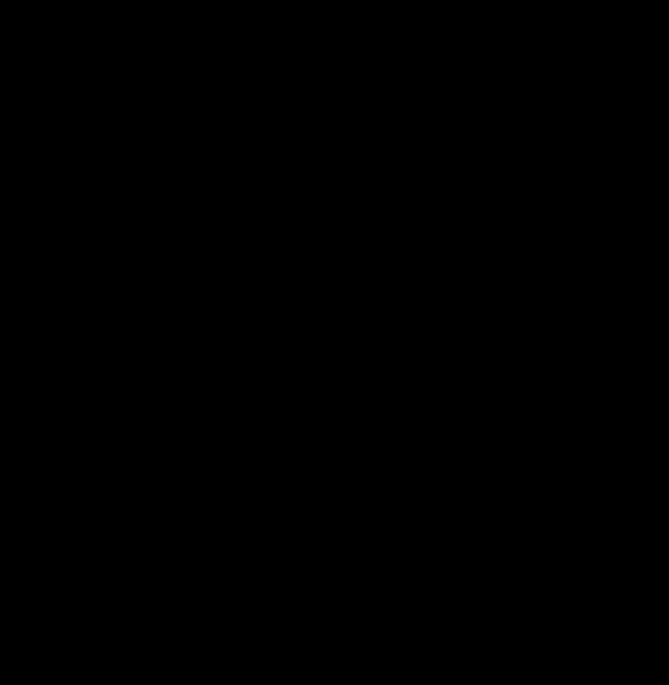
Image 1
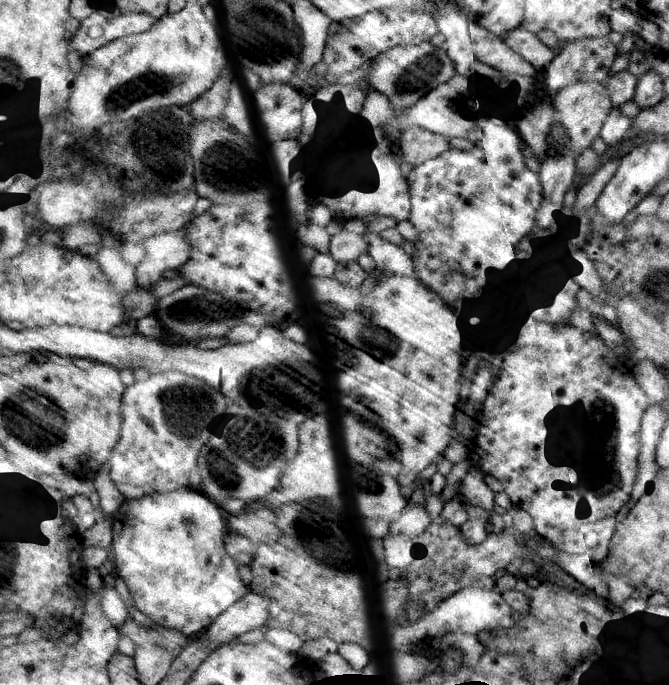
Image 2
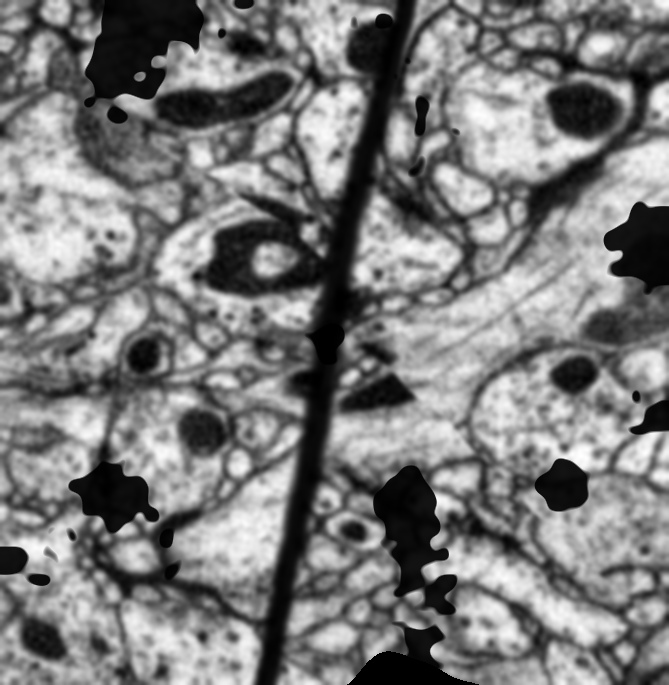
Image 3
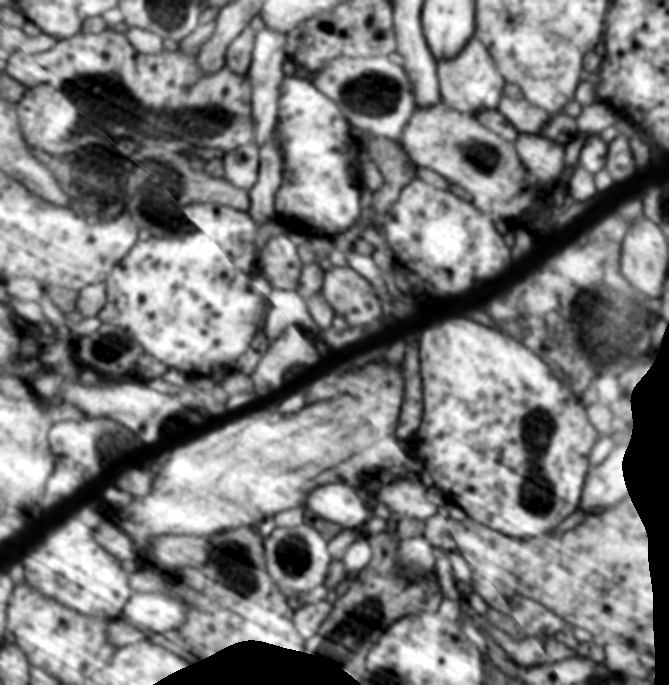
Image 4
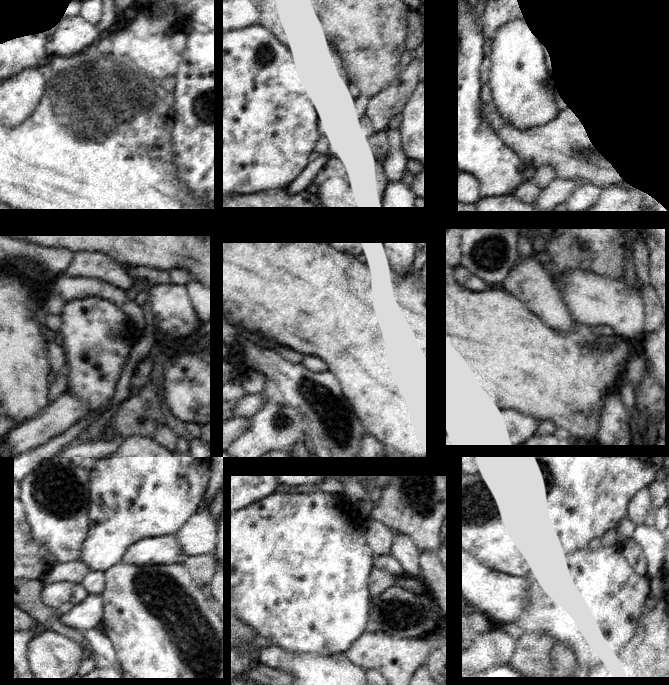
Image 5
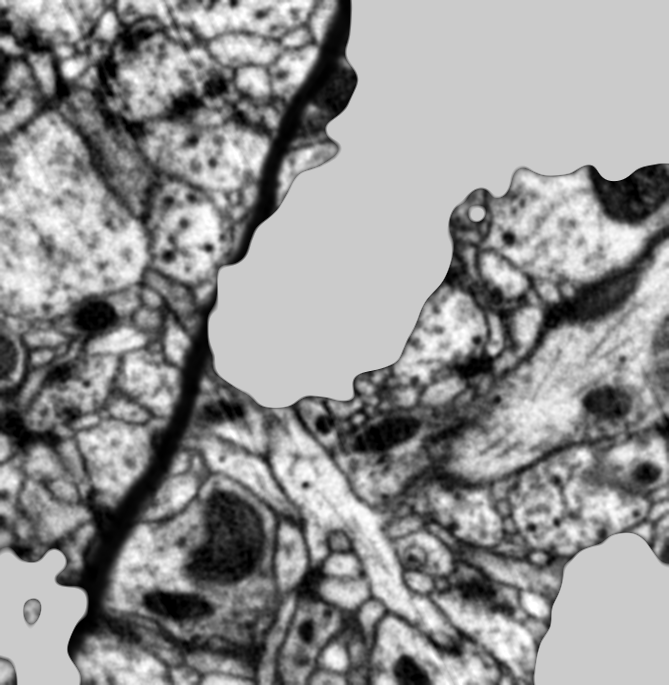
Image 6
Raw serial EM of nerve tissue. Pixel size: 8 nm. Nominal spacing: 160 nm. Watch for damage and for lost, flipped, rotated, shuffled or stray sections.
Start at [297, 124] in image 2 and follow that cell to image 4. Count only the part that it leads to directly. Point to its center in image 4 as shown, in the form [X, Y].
[160, 100]

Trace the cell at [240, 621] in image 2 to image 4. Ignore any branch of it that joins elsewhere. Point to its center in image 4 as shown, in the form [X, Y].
[154, 613]

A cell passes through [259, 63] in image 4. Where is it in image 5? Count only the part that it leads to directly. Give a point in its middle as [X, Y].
[163, 547]

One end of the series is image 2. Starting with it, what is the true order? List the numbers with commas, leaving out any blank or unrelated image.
2, 4, 5, 3, 6

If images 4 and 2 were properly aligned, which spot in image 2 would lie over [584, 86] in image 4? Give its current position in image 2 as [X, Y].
[609, 13]

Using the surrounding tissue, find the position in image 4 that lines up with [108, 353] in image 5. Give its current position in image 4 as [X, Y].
[444, 259]

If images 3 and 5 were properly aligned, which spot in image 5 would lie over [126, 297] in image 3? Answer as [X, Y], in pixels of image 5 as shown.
[370, 661]

